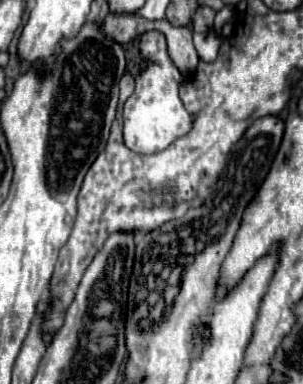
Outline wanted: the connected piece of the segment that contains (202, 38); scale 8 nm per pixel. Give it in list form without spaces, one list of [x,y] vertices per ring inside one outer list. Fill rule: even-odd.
[[[207,31],[207,33],[193,33],[193,45],[197,49],[199,59],[211,63],[219,53],[221,41],[217,39],[217,35],[213,31]]]

